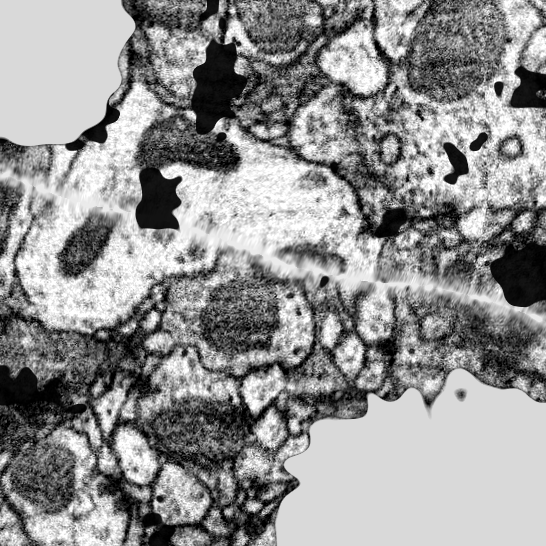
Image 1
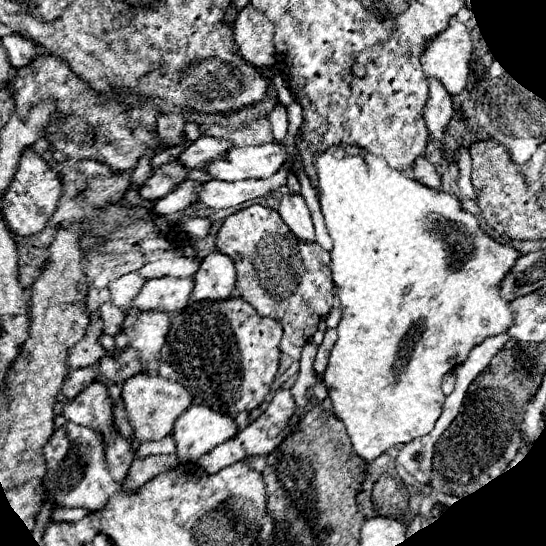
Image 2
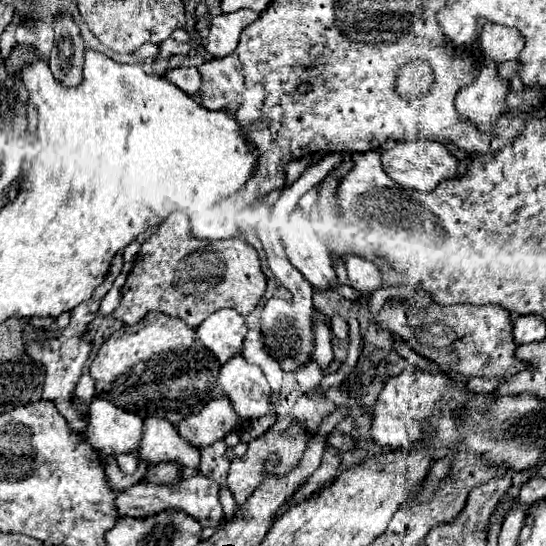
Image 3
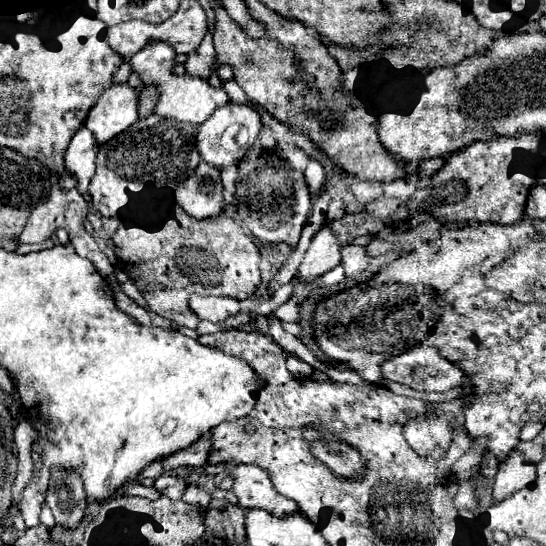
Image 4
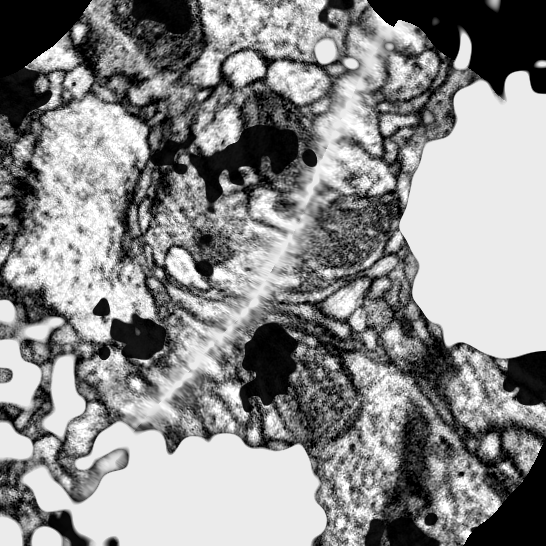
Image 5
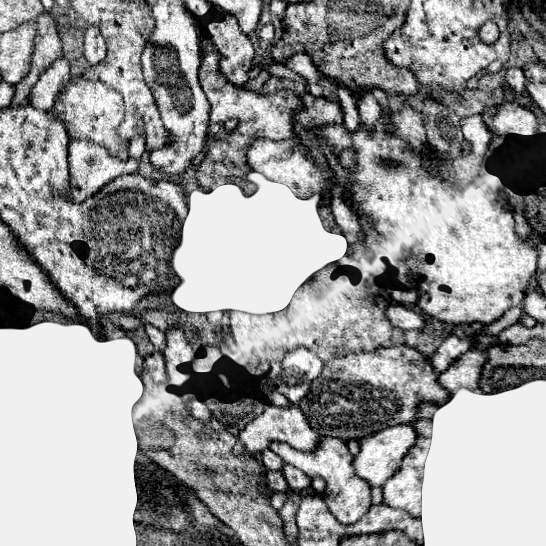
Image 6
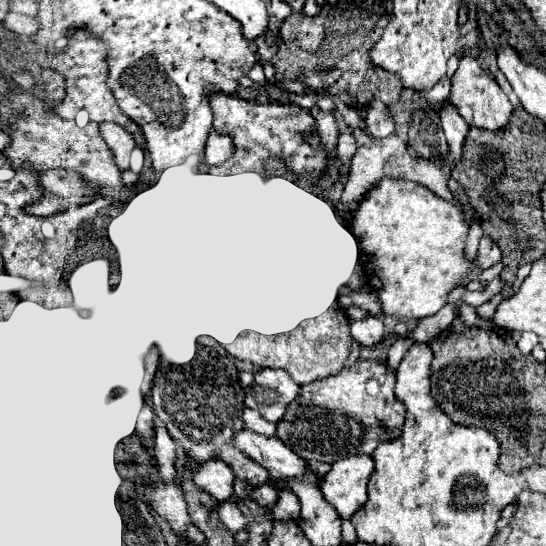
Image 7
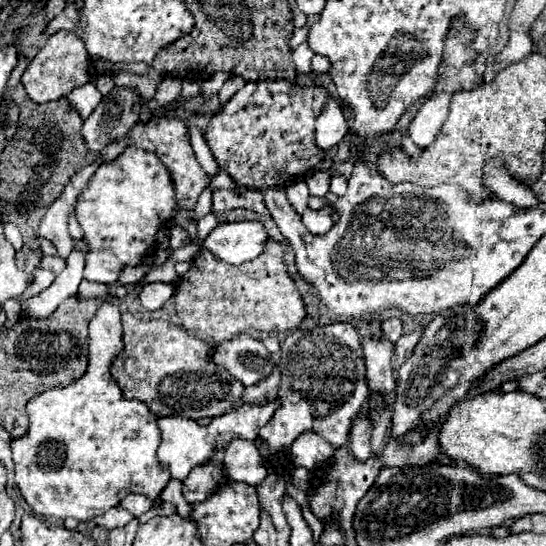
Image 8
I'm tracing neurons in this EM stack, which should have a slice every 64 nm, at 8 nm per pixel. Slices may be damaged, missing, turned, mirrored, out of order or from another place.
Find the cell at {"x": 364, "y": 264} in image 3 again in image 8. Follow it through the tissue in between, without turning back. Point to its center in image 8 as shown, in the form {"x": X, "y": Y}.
{"x": 392, "y": 329}

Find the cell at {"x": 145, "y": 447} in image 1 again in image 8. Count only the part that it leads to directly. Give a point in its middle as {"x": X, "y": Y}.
{"x": 183, "y": 444}

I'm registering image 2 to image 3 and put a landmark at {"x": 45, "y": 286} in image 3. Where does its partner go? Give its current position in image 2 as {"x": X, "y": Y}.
{"x": 360, "y": 396}

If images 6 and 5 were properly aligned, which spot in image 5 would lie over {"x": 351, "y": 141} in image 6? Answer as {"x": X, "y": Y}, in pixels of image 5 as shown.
{"x": 73, "y": 291}

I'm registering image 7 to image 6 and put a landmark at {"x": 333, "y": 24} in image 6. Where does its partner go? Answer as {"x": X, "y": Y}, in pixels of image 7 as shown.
{"x": 335, "y": 38}

